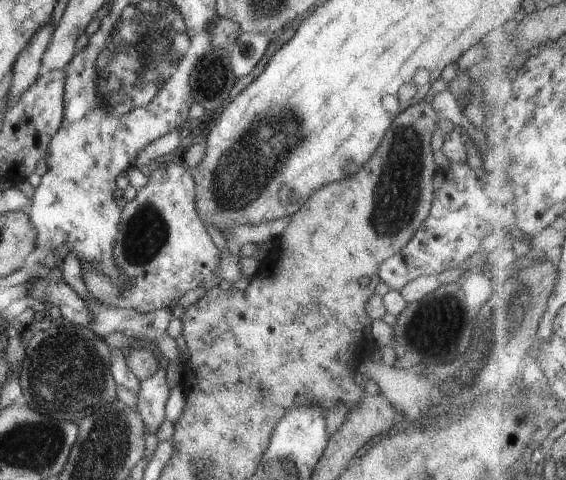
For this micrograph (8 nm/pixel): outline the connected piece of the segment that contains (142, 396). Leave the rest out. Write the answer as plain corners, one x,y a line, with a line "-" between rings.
156,368
156,372
140,381
137,396
137,410
141,414
145,431
155,434
165,420
164,407
168,398
168,386
165,384
166,370

